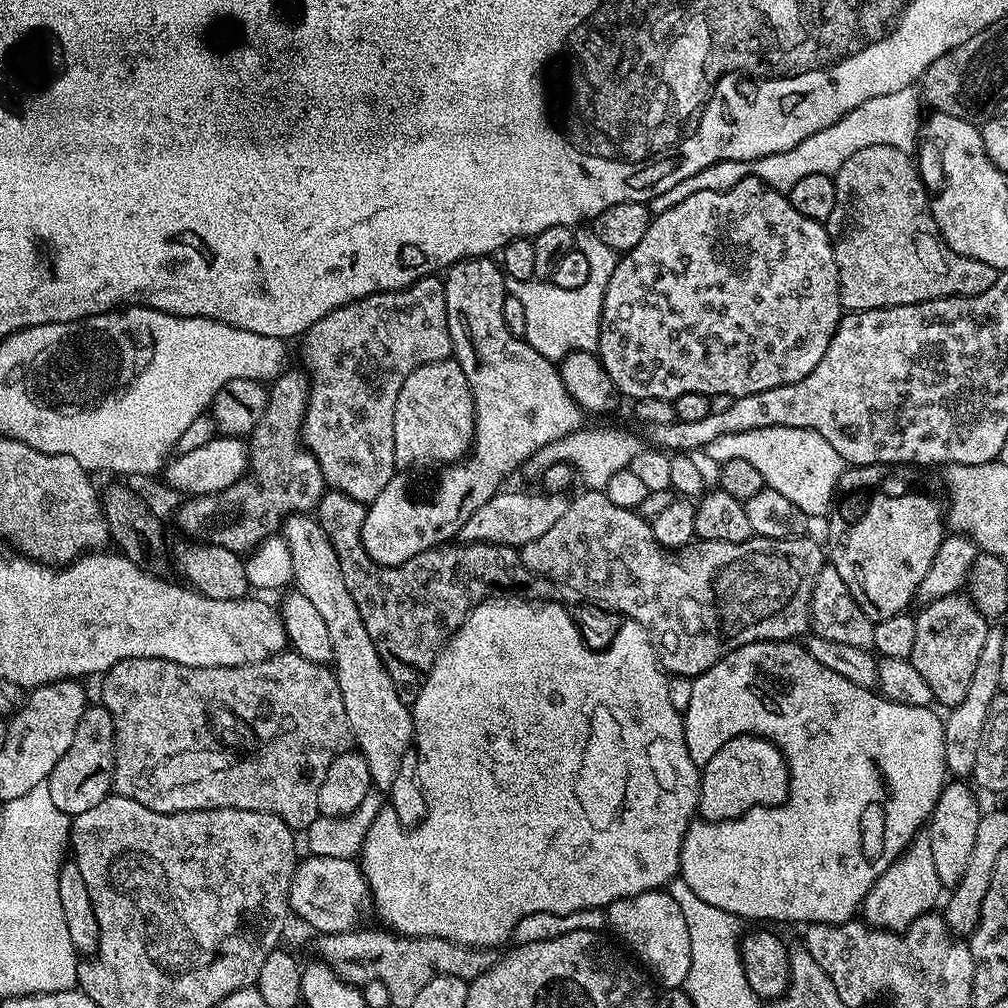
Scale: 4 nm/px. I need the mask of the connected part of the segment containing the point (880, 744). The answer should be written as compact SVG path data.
M759 640L753 644L742 646L730 654L726 654L717 664L710 666L703 674L691 681L692 689L688 692L688 709L682 712L684 721L684 737L686 750L690 750L690 758L694 758L697 766L706 765L726 742L738 735L762 736L770 743L776 744L783 752L789 770L788 796L785 802L777 807L761 807L750 809L743 816L734 820L712 821L703 818L693 819L686 830L682 842L679 875L702 898L702 902L710 902L710 906L718 906L741 921L747 920L793 920L799 926L810 924L845 924L861 911L866 894L878 882L882 873L891 864L904 855L906 846L915 838L916 833L927 825L932 807L938 802L940 792L946 783L944 767L944 721L941 713L932 712L931 707L902 706L898 702L888 700L879 691L854 686L842 674L834 674L830 666L822 666L818 658L809 656L799 643L787 640Z

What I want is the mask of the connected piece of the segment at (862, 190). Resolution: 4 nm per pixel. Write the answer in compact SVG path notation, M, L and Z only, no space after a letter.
M866 146L866 150L858 150L858 154L850 154L842 162L834 179L836 205L826 227L840 275L840 303L847 311L917 304L920 300L937 300L943 296L973 296L990 290L1000 277L1001 269L986 266L978 258L966 258L944 242L932 216L929 189L920 179L919 167L909 153L894 146Z

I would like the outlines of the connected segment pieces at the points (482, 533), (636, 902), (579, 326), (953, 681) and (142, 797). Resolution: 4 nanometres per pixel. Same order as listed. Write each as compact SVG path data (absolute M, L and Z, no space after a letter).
M501 490L497 492L494 498L490 498L485 505L478 507L466 520L462 530L460 531L459 539L463 543L490 543L498 545L510 545L515 548L524 547L526 542L532 542L535 538L540 538L546 534L558 519L562 518L568 509L569 499L563 493L545 493L530 494L528 492L507 492Z
M666 890L616 900L606 909L606 924L637 952L635 955L641 961L644 959L648 963L647 971L657 985L665 984L665 989L676 990L687 981L690 974L690 930L686 926L686 914L682 914L678 902L674 902Z
M589 231L586 238L590 262L590 278L586 278L586 286L578 286L578 290L562 290L562 286L554 286L544 278L506 280L507 295L518 298L524 308L526 330L523 339L531 348L538 350L538 354L553 362L563 360L571 352L595 353L600 347L602 302L606 298L606 286L610 286L610 274L614 274L618 253L605 246L598 234Z
M964 594L938 598L923 605L919 611L915 613L912 665L918 674L922 674L926 686L930 686L932 699L937 705L945 704L948 710L957 708L962 698L966 698L974 669L978 667L978 657L982 655L982 646L990 627L989 621Z
M285 650L262 662L226 666L225 668L195 668L182 666L162 658L130 658L118 662L113 668L103 673L100 684L99 703L114 718L114 738L116 739L116 769L112 786L115 795L134 798L155 812L193 812L211 808L237 808L274 814L294 830L306 830L320 815L318 794L322 782L326 782L326 770L330 762L341 752L349 751L350 729L346 718L346 706L342 706L342 690L336 681L336 673L331 667L315 664L302 658L297 652Z

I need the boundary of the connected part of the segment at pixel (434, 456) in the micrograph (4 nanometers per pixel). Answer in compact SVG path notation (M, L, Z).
M455 358L418 366L418 370L414 370L410 378L402 382L402 390L398 390L398 402L394 402L394 458L397 465L420 464L423 460L433 460L439 466L455 464L471 453L475 437L474 398L466 382L466 374L462 374L462 366Z

